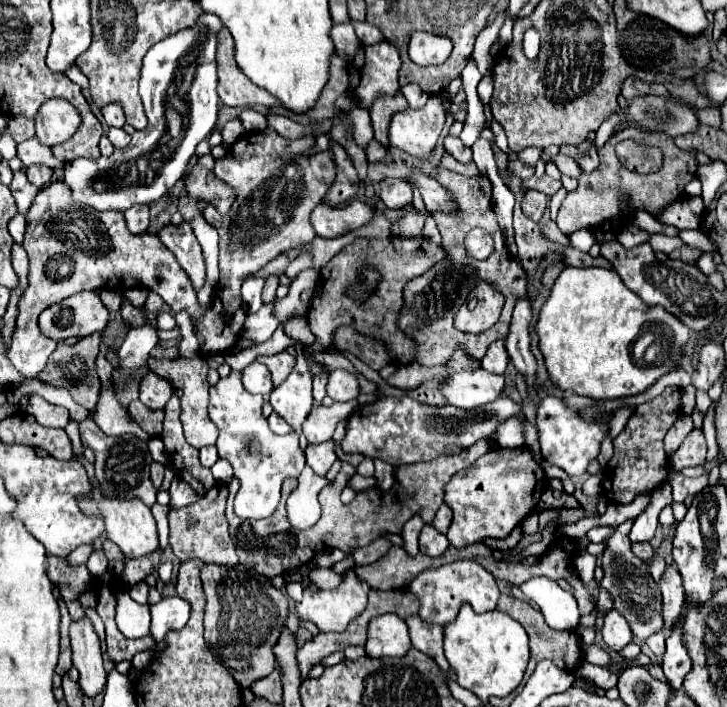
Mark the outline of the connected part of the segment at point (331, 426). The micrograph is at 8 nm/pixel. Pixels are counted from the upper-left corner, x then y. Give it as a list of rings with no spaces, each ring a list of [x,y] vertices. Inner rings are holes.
[[[346,401],[346,403],[334,403],[332,407],[326,405],[314,405],[310,415],[306,417],[302,425],[302,433],[306,435],[308,443],[322,443],[332,439],[332,433],[340,421],[346,421],[356,409],[358,401]]]

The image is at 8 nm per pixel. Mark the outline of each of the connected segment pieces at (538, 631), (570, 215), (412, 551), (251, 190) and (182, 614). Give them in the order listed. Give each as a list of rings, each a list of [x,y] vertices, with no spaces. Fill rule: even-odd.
[[[502,595],[496,609],[502,611],[502,613],[512,615],[526,629],[526,633],[530,637],[530,663],[528,663],[528,669],[526,669],[526,675],[524,675],[522,685],[526,685],[526,681],[532,675],[534,667],[542,659],[550,659],[558,669],[564,669],[564,671],[570,671],[570,673],[574,673],[582,665],[582,643],[580,643],[580,637],[578,637],[576,631],[554,631],[552,627],[546,627],[546,621],[542,619],[542,613],[540,611],[536,611],[530,603],[520,601],[520,599],[514,599],[510,595]]]
[[[622,131],[618,135],[614,135],[612,139],[606,141],[606,145],[598,151],[600,153],[600,165],[596,171],[588,173],[588,175],[580,175],[578,177],[578,187],[566,195],[560,211],[558,211],[558,219],[556,225],[560,227],[562,233],[570,235],[576,229],[582,227],[600,227],[608,221],[618,221],[622,217],[620,209],[618,209],[618,199],[620,197],[630,197],[634,201],[636,209],[644,209],[644,211],[660,211],[666,203],[672,203],[674,199],[680,199],[684,195],[684,187],[686,183],[690,183],[696,177],[696,151],[682,151],[674,145],[672,139],[666,139],[666,135],[654,135],[652,139],[656,139],[656,147],[662,149],[664,153],[664,165],[660,171],[650,173],[650,175],[640,175],[640,173],[632,173],[628,171],[616,157],[614,153],[614,145],[620,143],[622,139],[626,139],[626,133],[634,133],[634,135],[642,135],[642,131]]]
[[[414,515],[406,521],[404,525],[404,531],[402,531],[402,539],[404,539],[404,549],[408,555],[416,555],[418,553],[418,537],[420,537],[420,531],[424,527],[424,519],[420,515]]]
[[[262,131],[262,133],[248,133],[242,139],[238,139],[232,147],[228,147],[228,153],[224,159],[216,161],[216,175],[224,179],[226,183],[232,183],[238,187],[238,201],[234,203],[234,211],[230,215],[218,215],[214,207],[206,207],[202,217],[218,229],[220,233],[220,283],[218,283],[218,293],[214,297],[212,309],[206,311],[202,317],[202,323],[196,325],[194,333],[200,341],[200,351],[202,355],[218,355],[222,351],[230,351],[234,343],[238,341],[238,333],[242,331],[240,319],[236,317],[242,315],[242,299],[240,299],[240,277],[256,273],[260,267],[264,267],[268,261],[272,261],[276,255],[286,253],[302,243],[312,241],[314,229],[310,227],[310,211],[324,199],[328,193],[330,185],[334,183],[336,169],[330,151],[312,155],[312,157],[300,157],[302,151],[310,149],[314,145],[314,137],[300,137],[300,139],[286,139],[278,137],[276,131]]]
[[[164,597],[160,603],[150,607],[152,613],[152,637],[158,641],[164,639],[164,635],[172,629],[182,629],[184,623],[190,617],[190,603],[180,597]]]

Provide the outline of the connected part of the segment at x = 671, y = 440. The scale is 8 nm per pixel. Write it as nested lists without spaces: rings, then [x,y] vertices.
[[[684,415],[672,425],[672,429],[666,433],[666,439],[664,439],[664,445],[666,445],[666,451],[668,455],[672,455],[680,445],[682,441],[686,439],[686,435],[692,431],[692,419],[690,415]]]

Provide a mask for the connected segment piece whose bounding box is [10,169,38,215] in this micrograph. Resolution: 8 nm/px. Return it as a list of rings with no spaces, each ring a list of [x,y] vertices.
[[[20,169],[20,171],[14,171],[14,179],[10,183],[10,191],[16,199],[16,207],[18,207],[18,213],[26,215],[36,193],[38,193],[38,187],[34,187],[28,179],[26,179],[26,173]]]

